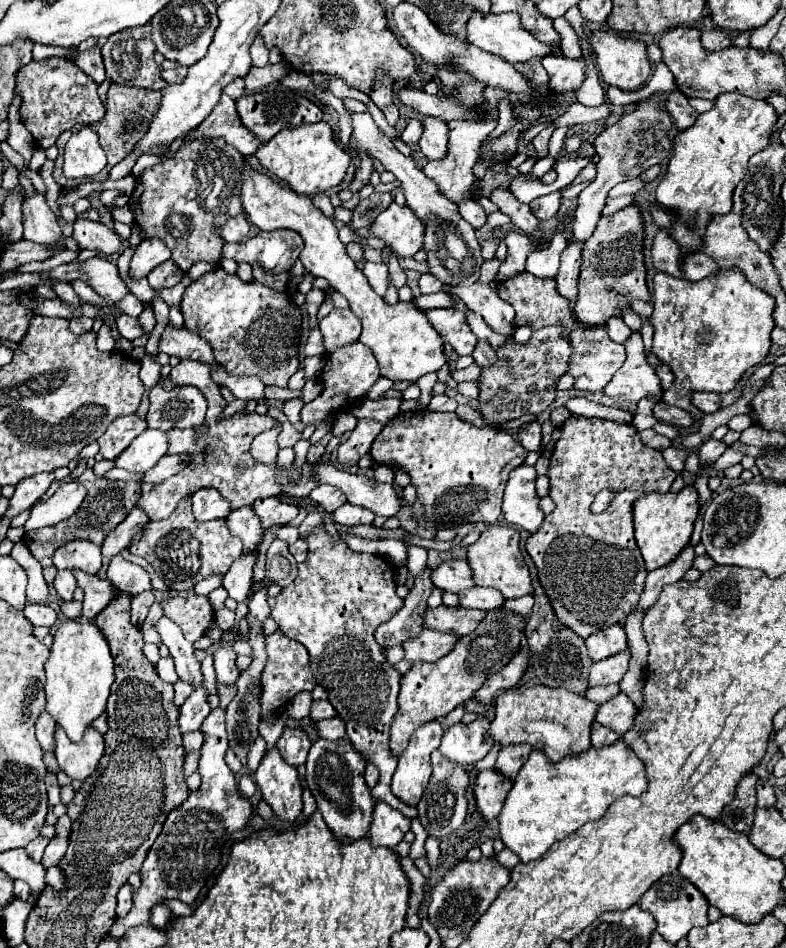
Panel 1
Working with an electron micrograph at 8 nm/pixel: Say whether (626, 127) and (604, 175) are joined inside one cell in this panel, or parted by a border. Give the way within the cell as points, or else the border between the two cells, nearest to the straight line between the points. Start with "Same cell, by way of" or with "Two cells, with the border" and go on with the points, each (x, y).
Same cell, by way of (615, 152)

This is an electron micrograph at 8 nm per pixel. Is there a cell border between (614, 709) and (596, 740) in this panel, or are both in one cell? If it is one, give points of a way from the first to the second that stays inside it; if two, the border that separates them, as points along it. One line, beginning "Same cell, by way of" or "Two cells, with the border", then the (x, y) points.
Two cells, with the border (595, 721), (597, 721), (599, 724), (602, 724), (603, 726), (606, 726), (607, 728), (611, 728), (611, 730), (615, 730), (617, 734), (622, 735)

